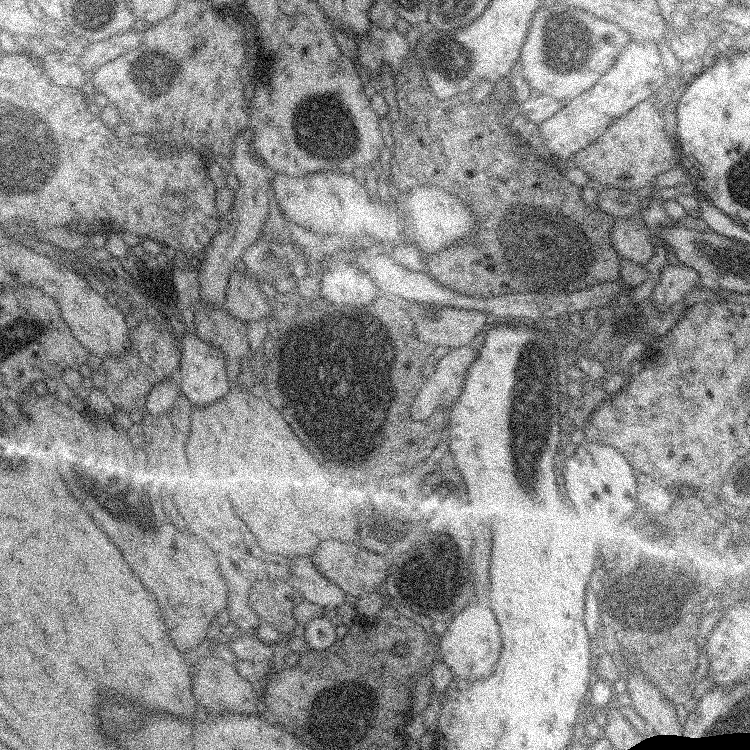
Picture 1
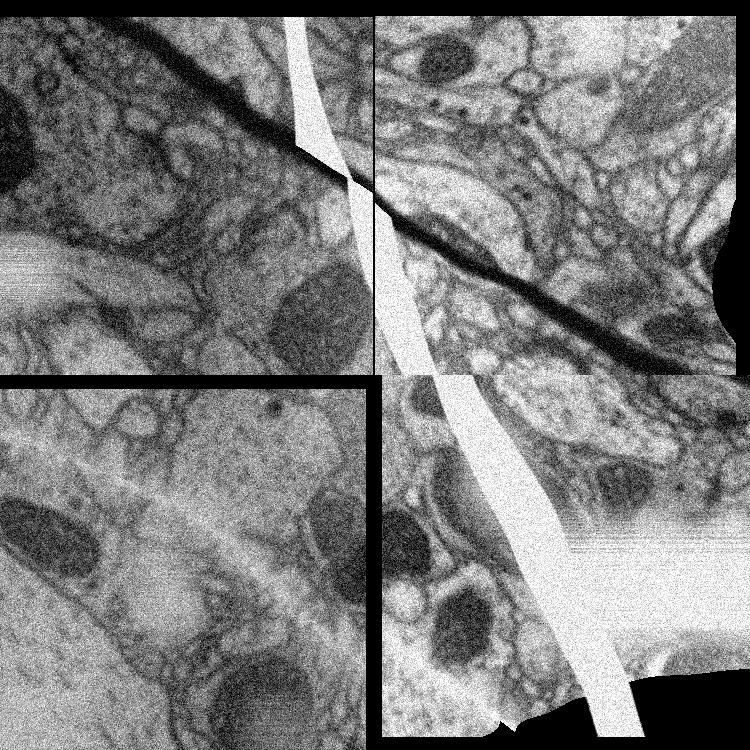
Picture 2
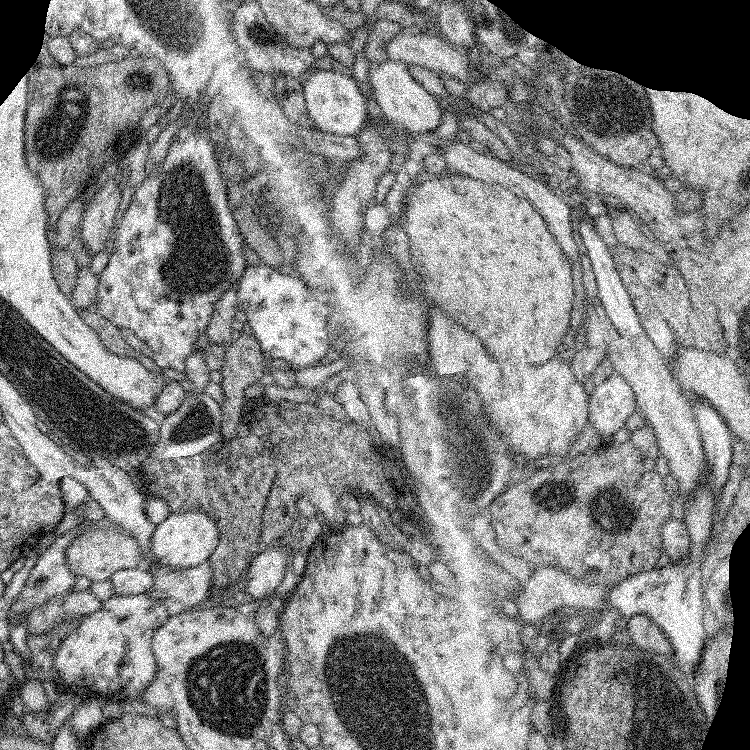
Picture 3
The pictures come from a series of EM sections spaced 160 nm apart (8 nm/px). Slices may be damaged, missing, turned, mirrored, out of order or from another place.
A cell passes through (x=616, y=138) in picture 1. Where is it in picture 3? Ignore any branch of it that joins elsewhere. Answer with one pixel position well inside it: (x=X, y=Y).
(x=100, y=552)

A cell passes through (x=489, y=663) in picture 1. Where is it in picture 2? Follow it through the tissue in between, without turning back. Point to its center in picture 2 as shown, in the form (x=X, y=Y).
(x=408, y=601)

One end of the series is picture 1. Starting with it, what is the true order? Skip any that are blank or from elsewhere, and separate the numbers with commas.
1, 2, 3

